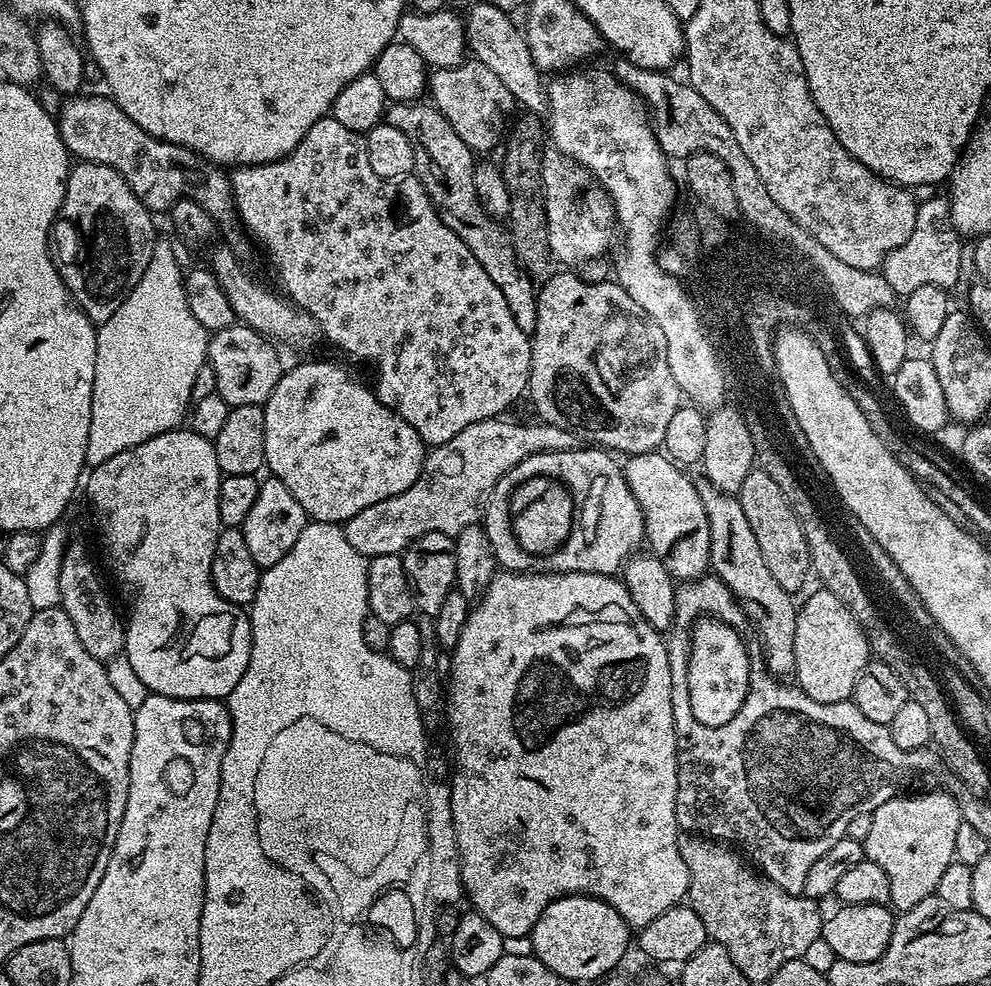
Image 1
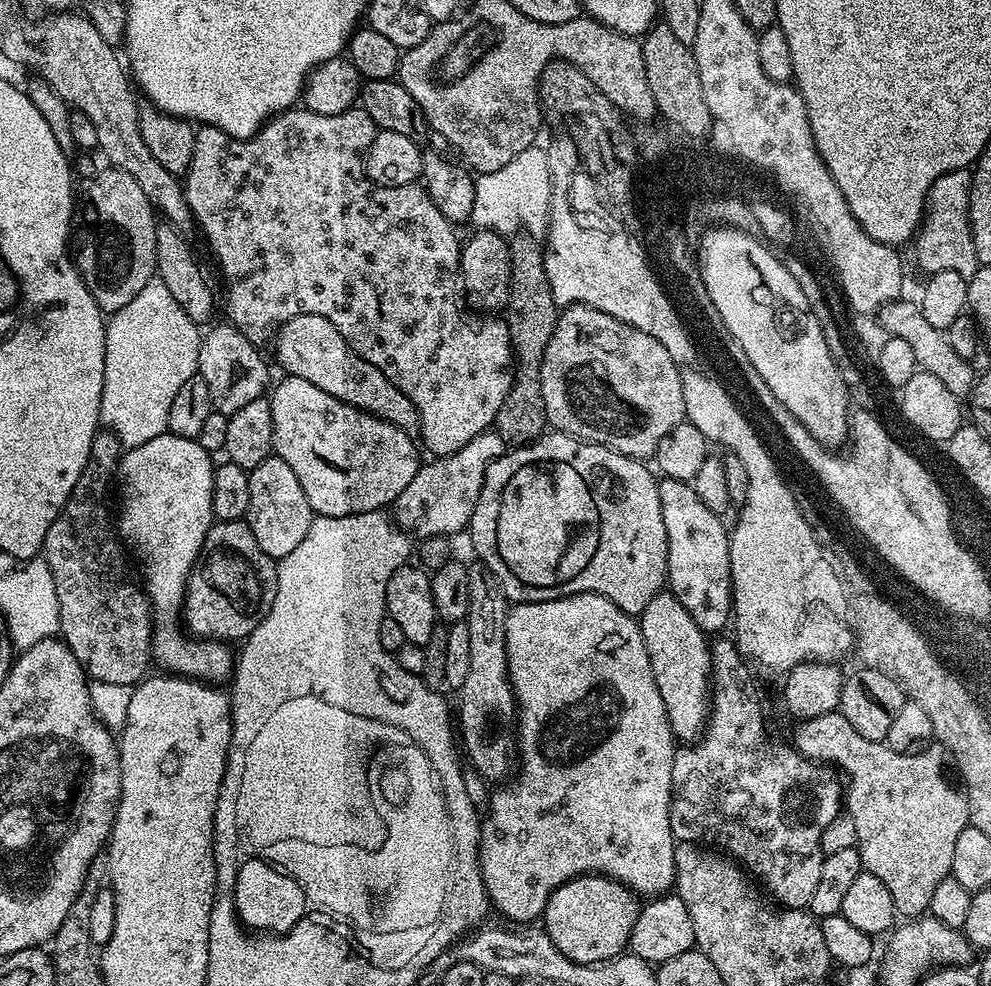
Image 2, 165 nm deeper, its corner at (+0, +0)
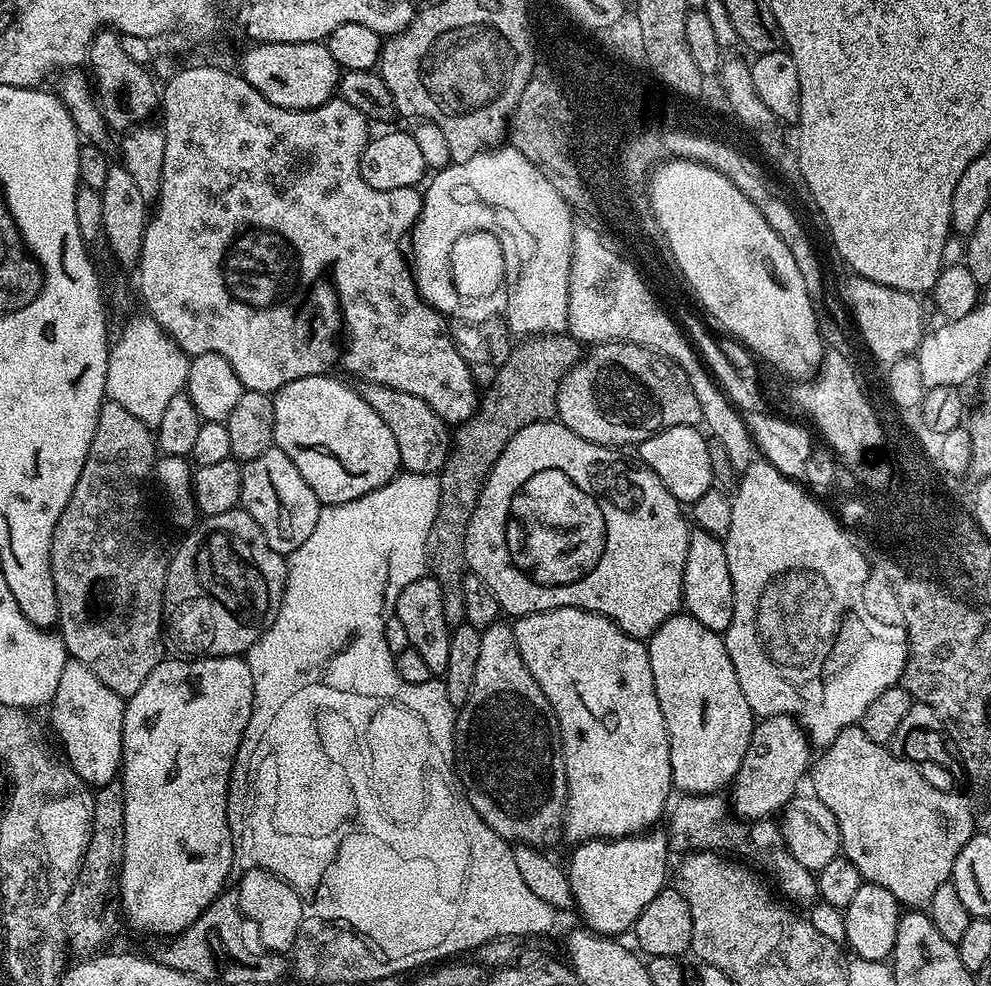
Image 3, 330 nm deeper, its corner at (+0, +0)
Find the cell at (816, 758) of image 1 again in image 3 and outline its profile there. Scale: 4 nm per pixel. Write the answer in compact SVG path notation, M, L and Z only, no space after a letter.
M720 794L711 796L681 795L680 801L677 804L675 801L671 805L666 816L669 849L673 853L680 852L679 854L687 854L693 850L723 850L725 853L735 854L737 857L745 856L745 858L740 858L759 869L765 877L768 875L780 887L781 894L779 893L779 895L785 901L793 900L793 902L788 902L793 905L805 904L805 906L817 903L816 876L810 870L806 870L806 866L802 866L802 862L798 862L798 858L794 858L790 854L788 844L784 841L781 825L772 818L737 822L730 815L729 801L725 797L723 800L722 797L723 795Z

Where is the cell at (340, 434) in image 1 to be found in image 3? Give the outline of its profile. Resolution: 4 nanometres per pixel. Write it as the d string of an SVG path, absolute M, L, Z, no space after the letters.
M328 374L298 378L275 392L274 444L286 454L286 458L290 458L290 462L294 462L294 466L298 466L298 474L306 478L306 486L314 490L321 505L327 506L354 502L354 498L362 498L378 490L383 484L389 484L401 467L398 442L394 442L394 434L390 434L386 422L370 410L355 387L324 375Z

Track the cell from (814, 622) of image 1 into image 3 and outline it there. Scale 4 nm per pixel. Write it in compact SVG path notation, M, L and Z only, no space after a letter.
M763 717L753 727L750 746L746 746L746 754L742 758L738 774L732 779L731 811L744 822L775 817L784 805L797 795L799 788L796 787L799 786L803 776L805 779L813 756L814 752L810 747L808 736L800 727L796 717Z

